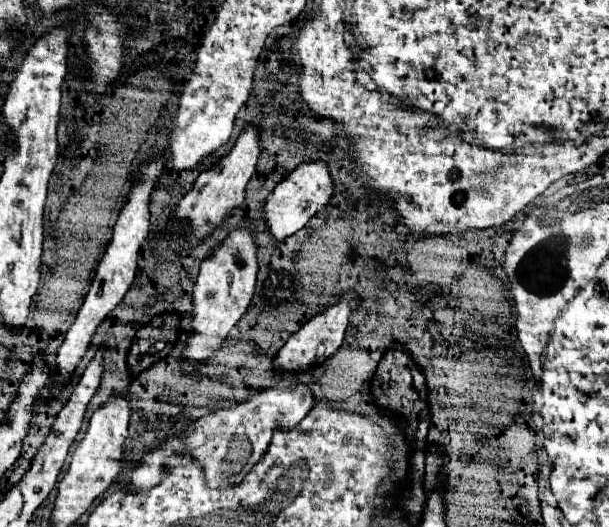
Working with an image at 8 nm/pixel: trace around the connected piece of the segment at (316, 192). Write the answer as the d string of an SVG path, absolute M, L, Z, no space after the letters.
M309 162L309 164L299 164L287 178L283 178L275 190L269 194L265 206L263 206L263 220L267 224L267 230L273 240L285 240L287 236L293 236L297 230L301 230L309 218L319 212L333 194L333 184L329 170L323 162Z

